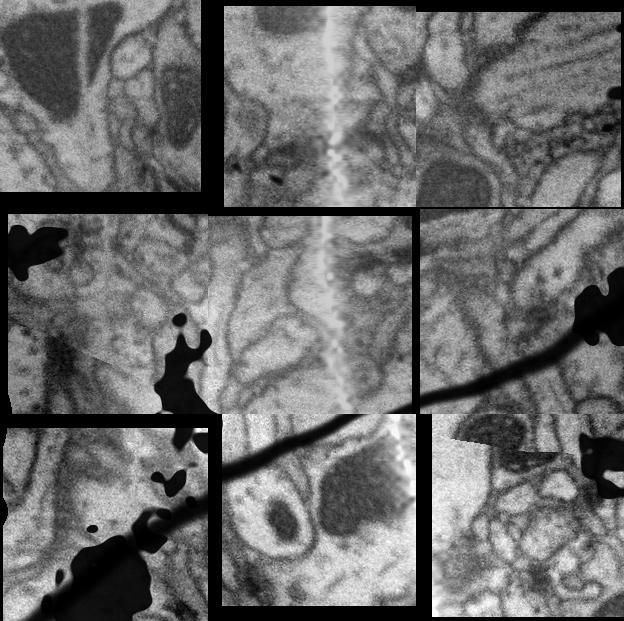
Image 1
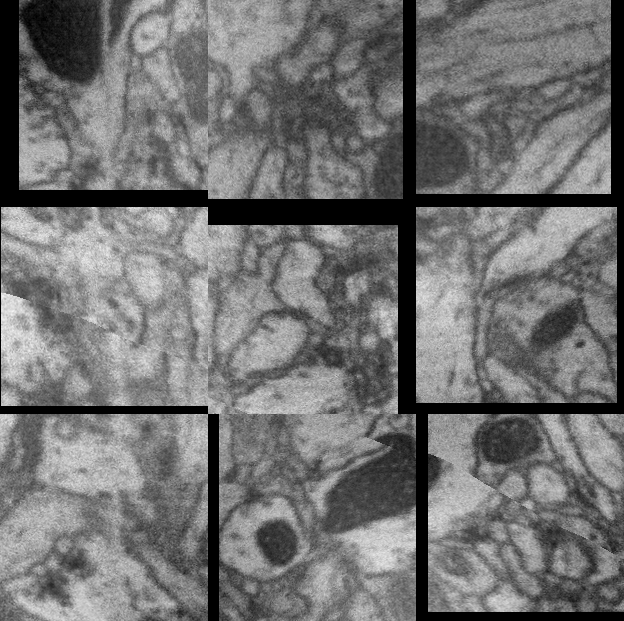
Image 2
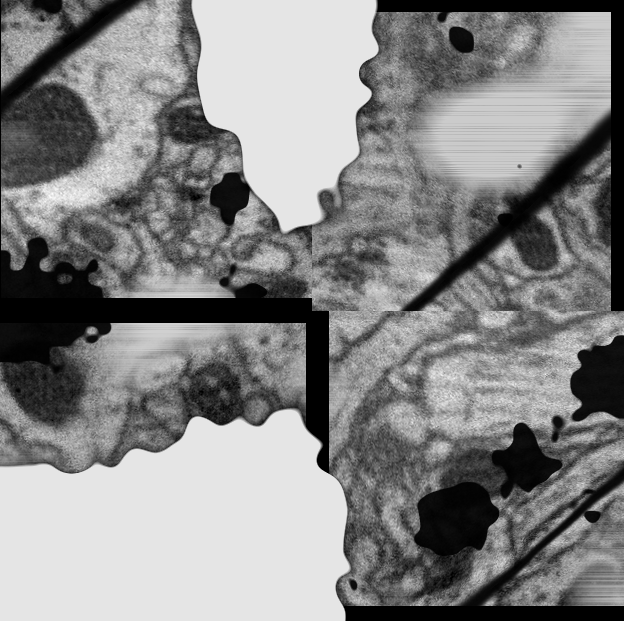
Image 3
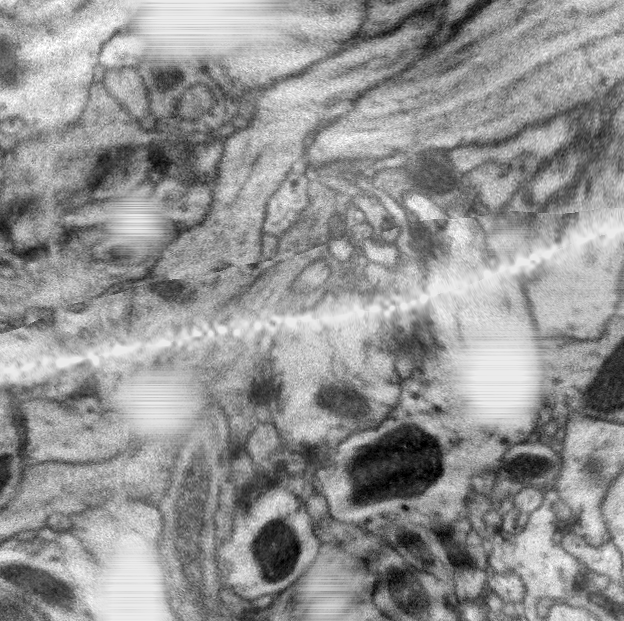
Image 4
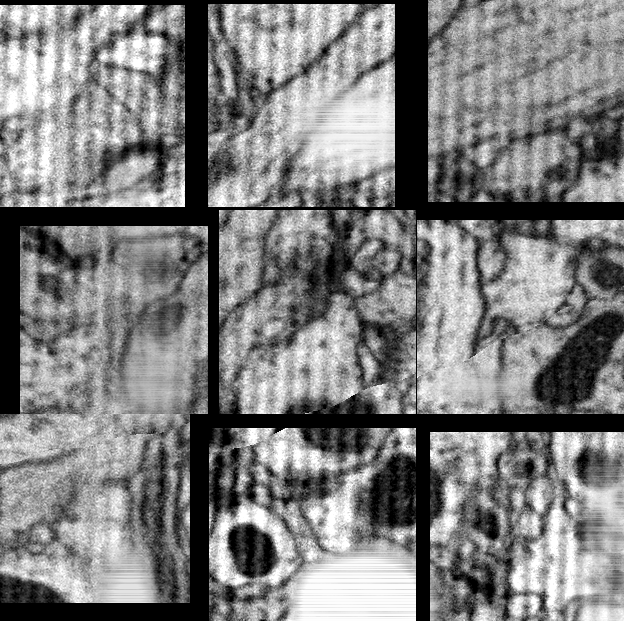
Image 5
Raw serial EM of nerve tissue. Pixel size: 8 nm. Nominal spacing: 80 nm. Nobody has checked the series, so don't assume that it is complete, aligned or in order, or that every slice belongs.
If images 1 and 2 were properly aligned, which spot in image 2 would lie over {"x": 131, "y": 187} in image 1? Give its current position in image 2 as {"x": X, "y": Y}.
{"x": 149, "y": 162}

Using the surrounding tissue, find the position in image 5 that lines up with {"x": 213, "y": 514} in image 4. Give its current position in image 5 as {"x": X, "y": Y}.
{"x": 177, "y": 482}

